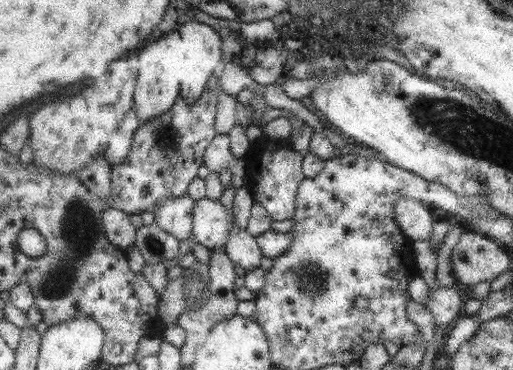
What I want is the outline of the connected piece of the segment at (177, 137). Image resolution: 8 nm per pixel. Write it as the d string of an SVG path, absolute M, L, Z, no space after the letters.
M206 88L202 95L190 103L178 96L176 103L166 113L156 115L140 124L123 162L112 167L112 187L107 205L138 215L153 211L166 199L183 196L190 182L204 165L204 151L217 134L215 115L217 94Z

